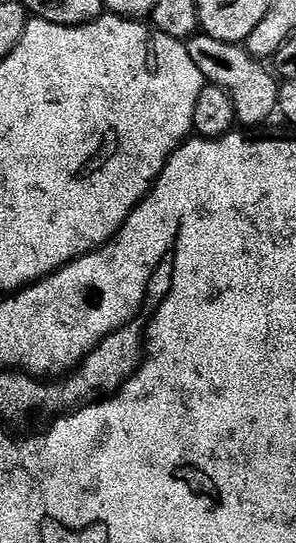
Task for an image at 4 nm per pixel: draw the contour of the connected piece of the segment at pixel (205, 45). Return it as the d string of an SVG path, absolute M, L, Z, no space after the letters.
M195 34L185 41L185 46L188 54L192 54L192 62L200 66L203 81L223 88L230 95L239 125L262 124L270 115L278 112L280 84L275 73L264 66L263 61L254 59L242 44L229 44L205 34Z

